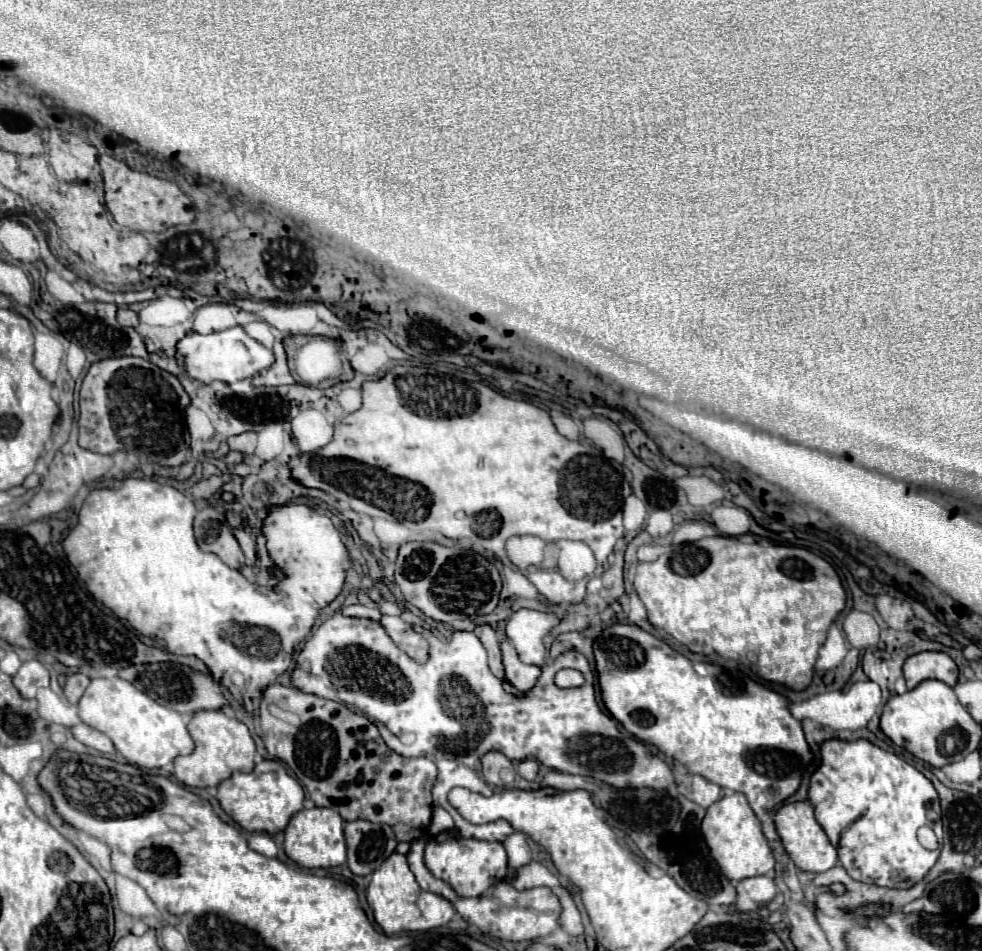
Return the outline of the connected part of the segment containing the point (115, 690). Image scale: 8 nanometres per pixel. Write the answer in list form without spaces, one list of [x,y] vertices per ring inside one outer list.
[[[122,678],[92,680],[78,702],[78,716],[84,724],[90,724],[106,734],[114,742],[116,750],[130,764],[140,768],[162,768],[176,756],[190,754],[194,750],[194,742],[186,730],[184,718],[178,712],[150,700],[150,696]]]

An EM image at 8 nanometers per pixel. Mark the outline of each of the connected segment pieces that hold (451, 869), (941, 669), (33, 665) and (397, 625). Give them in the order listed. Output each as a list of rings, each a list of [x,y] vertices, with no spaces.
[[[446,830],[428,840],[424,852],[424,864],[436,878],[452,886],[460,898],[470,898],[470,896],[484,894],[490,886],[506,878],[508,854],[502,842],[468,840],[462,838],[458,830]]]
[[[920,652],[906,660],[904,678],[906,678],[908,690],[916,688],[922,680],[928,680],[928,678],[954,686],[958,682],[958,666],[944,652]]]
[[[28,660],[14,676],[14,686],[24,698],[36,698],[38,688],[46,688],[50,684],[48,670],[38,660]]]
[[[382,616],[380,624],[388,632],[388,636],[416,662],[426,662],[428,658],[428,642],[422,638],[422,634],[414,632],[408,622],[404,622],[400,616]]]

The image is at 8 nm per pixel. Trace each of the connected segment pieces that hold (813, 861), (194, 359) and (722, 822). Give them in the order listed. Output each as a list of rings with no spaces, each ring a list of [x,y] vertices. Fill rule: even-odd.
[[[804,800],[804,802],[790,802],[790,804],[780,806],[776,810],[776,814],[774,814],[774,822],[776,822],[778,836],[780,836],[782,844],[784,844],[784,850],[788,852],[788,856],[792,858],[792,862],[800,870],[804,870],[804,872],[826,872],[832,866],[836,866],[836,862],[838,862],[836,848],[828,842],[826,832],[816,822],[814,808],[812,808],[812,804],[808,800]]]
[[[242,326],[228,328],[224,332],[214,332],[214,334],[186,334],[184,340],[178,342],[178,350],[184,356],[184,366],[190,378],[200,380],[202,384],[210,384],[214,380],[222,382],[238,382],[244,378],[252,378],[260,370],[266,370],[274,364],[274,354],[272,350],[264,348],[260,342],[250,338]]]
[[[740,792],[720,798],[706,810],[702,820],[702,836],[710,848],[710,856],[716,860],[728,880],[744,880],[750,876],[774,872],[774,854],[762,834],[756,814],[752,812],[746,796]]]

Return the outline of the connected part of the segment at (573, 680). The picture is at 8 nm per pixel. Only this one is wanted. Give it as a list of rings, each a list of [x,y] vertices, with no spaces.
[[[562,668],[556,674],[556,684],[566,688],[566,686],[582,686],[584,684],[584,676],[578,670],[570,670],[570,668]]]

